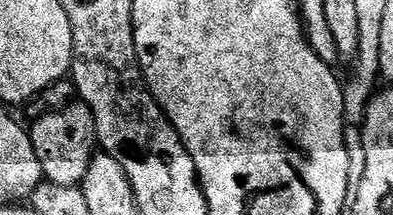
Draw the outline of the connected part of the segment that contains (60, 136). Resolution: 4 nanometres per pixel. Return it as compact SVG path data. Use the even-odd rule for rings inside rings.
M72 101L60 111L51 111L45 117L34 120L30 124L29 134L33 141L33 149L41 163L43 178L47 183L79 187L87 170L91 168L91 157L96 154L95 118L82 101Z

